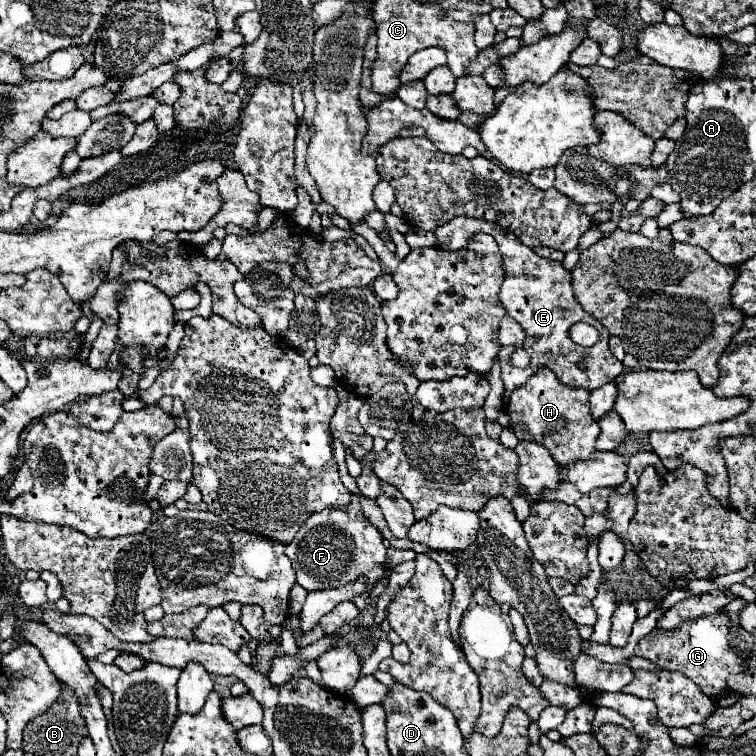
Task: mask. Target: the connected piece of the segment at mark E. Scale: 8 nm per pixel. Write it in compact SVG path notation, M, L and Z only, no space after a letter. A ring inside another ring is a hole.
M453 218L453 222L439 226L435 230L437 236L437 248L441 250L463 250L463 246L469 244L469 240L479 234L491 234L499 246L501 258L503 258L503 270L505 270L505 280L501 284L499 290L499 298L507 310L507 314L511 318L515 318L527 338L523 348L527 350L527 354L531 356L531 362L527 368L515 368L511 364L511 354L513 354L513 346L503 346L501 354L499 354L499 364L501 364L501 378L505 382L505 398L509 396L511 390L515 390L517 386L523 386L523 382L535 374L535 370L539 366L547 366L549 370L555 372L555 376L559 378L559 382L571 386L571 388L599 388L601 384L611 382L613 378L617 378L623 372L623 362L617 360L611 352L609 352L609 332L605 330L605 326L601 326L601 322L597 318L593 318L591 314L587 314L581 304L575 300L573 290L571 290L571 270L567 270L563 266L563 262L555 262L555 260L547 260L537 256L529 246L521 244L521 240L497 226L495 222L487 222L487 220L475 220L475 218ZM575 322L587 322L587 324L597 324L597 330L601 334L599 342L591 348L579 346L569 338L569 328Z

